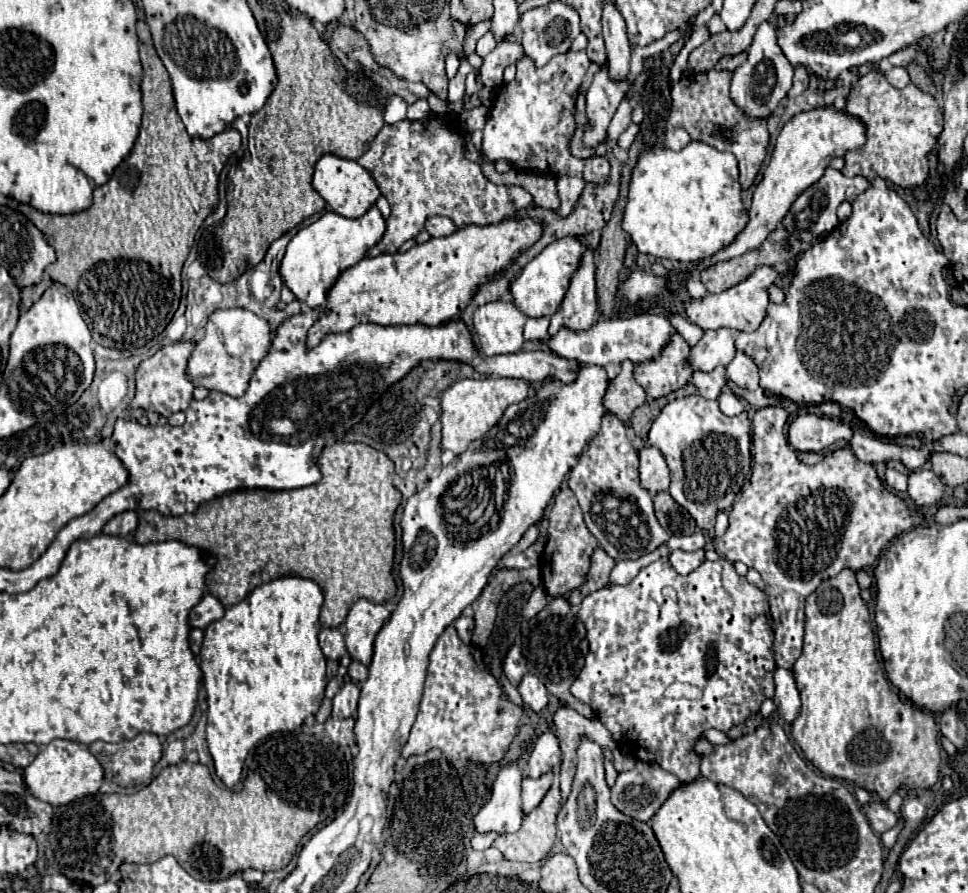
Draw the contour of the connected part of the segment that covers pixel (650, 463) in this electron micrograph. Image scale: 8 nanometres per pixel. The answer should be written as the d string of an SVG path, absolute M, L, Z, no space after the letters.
M642 447L640 449L640 483L652 495L658 491L666 491L670 485L670 469L666 467L666 459L658 447Z

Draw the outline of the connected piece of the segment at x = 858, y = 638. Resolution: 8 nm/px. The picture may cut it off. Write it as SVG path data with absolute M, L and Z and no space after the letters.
M844 569L842 573L838 573L832 579L826 579L818 585L818 589L806 599L806 625L804 625L804 651L798 657L798 661L794 663L794 679L802 697L802 709L800 715L792 721L792 737L794 741L800 745L804 757L816 767L820 769L820 773L824 777L834 777L834 779L844 779L844 781L852 781L858 787L864 787L870 793L876 793L882 801L888 801L888 797L898 789L898 787L908 787L908 789L930 789L940 781L940 764L941 764L941 748L938 745L938 725L934 721L934 715L928 709L918 709L914 705L906 705L900 701L898 697L898 689L886 679L884 669L880 667L878 659L876 659L876 645L874 645L874 633L870 627L870 615L868 615L868 607L860 597L860 589L856 583L856 575L850 569Z

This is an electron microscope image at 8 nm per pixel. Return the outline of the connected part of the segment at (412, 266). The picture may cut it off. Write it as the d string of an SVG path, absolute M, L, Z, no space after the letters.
M504 219L498 225L468 225L448 237L430 239L406 253L364 257L354 267L342 271L326 293L328 313L308 331L306 347L314 349L328 333L344 333L360 323L376 325L426 325L436 327L458 317L468 305L478 285L506 269L512 259L534 245L542 227L530 219Z

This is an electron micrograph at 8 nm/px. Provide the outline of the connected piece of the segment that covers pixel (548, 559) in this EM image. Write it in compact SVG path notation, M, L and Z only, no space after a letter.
M562 487L560 493L554 497L554 505L548 513L548 521L550 521L548 541L540 557L540 569L542 569L542 583L546 587L546 593L550 597L558 597L570 593L572 589L584 583L590 567L590 555L598 547L598 541L588 531L582 519L582 511L578 507L578 499L568 487Z

